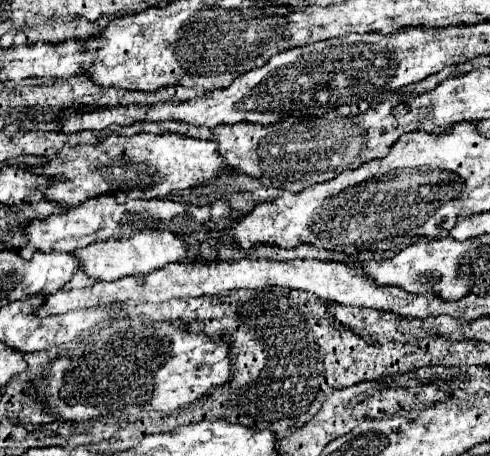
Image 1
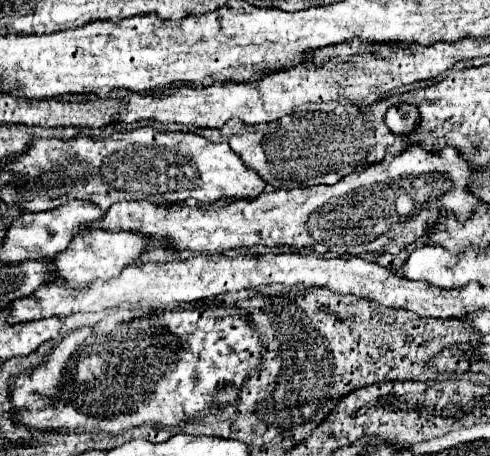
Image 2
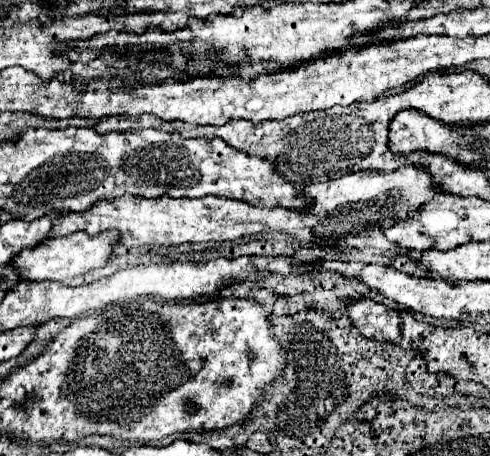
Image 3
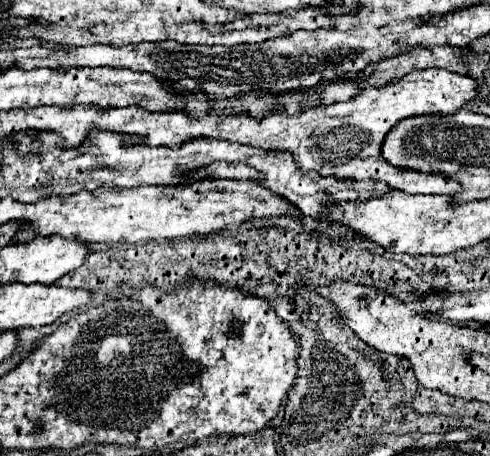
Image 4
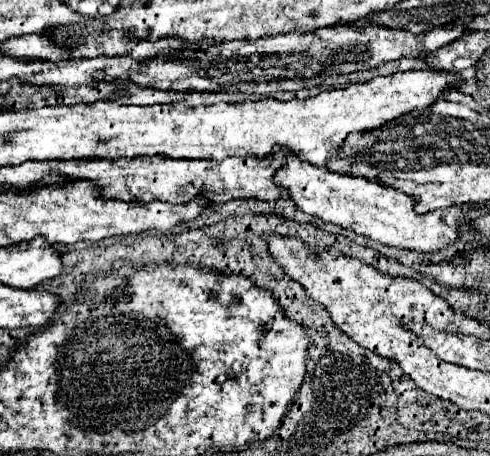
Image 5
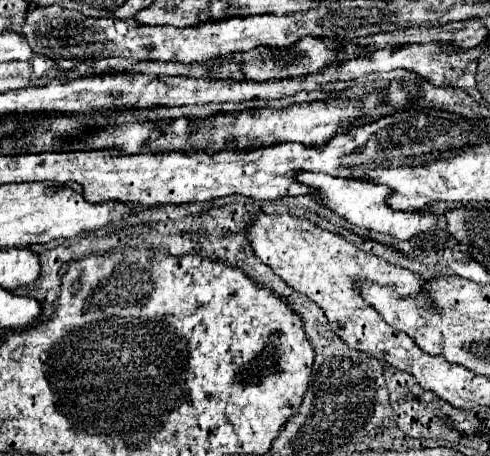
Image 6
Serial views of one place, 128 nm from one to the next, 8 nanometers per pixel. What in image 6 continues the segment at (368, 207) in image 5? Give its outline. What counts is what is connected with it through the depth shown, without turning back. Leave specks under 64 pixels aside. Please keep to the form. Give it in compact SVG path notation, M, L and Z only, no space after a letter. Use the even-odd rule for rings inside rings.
M296 172L296 180L300 184L306 184L314 190L312 200L318 204L326 206L332 210L336 216L344 218L346 222L358 226L358 228L368 228L380 234L390 234L398 240L410 240L416 236L424 236L432 232L438 224L438 218L430 212L400 212L392 210L388 206L388 198L392 196L392 190L386 188L384 184L374 184L366 180L348 180L348 178L334 178L328 174L316 174L316 172Z

